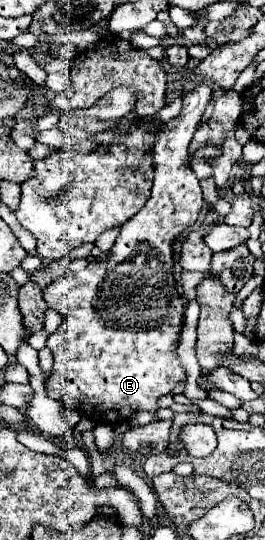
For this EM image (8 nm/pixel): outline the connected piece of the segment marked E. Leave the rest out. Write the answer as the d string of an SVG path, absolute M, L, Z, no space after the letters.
M201 82L199 88L191 90L189 94L185 94L183 98L183 110L177 118L169 120L163 130L159 132L159 140L153 148L153 156L155 156L155 162L157 162L157 168L155 168L155 182L153 182L153 190L151 190L151 198L147 200L147 204L143 206L143 210L139 214L135 214L119 232L117 240L115 240L115 246L101 254L95 262L91 262L85 270L81 272L67 272L65 276L57 278L55 282L51 282L45 290L43 290L43 298L47 300L47 306L55 312L59 312L63 316L63 322L59 324L59 328L47 338L47 346L49 350L53 352L53 358L55 358L55 364L53 364L53 370L51 370L51 376L47 378L45 386L47 386L47 396L53 398L53 400L59 400L63 404L63 408L67 412L79 412L87 418L91 418L95 424L115 424L115 422L123 422L123 420L129 420L135 412L141 412L141 410L147 410L147 412L153 412L153 410L159 410L157 406L157 400L165 394L171 394L171 390L175 388L175 384L183 382L187 378L187 372L185 368L179 364L177 360L177 346L179 346L179 334L181 334L181 328L183 328L183 322L185 322L185 302L181 300L181 294L177 292L177 286L175 286L175 274L173 274L173 242L179 238L179 234L185 232L185 228L193 226L199 218L199 212L203 208L203 196L201 196L201 186L199 186L199 180L195 176L195 172L187 166L187 156L189 156L189 142L197 130L197 124L201 122L203 118L203 112L205 112L205 106L207 102L211 100L211 86L207 82Z

